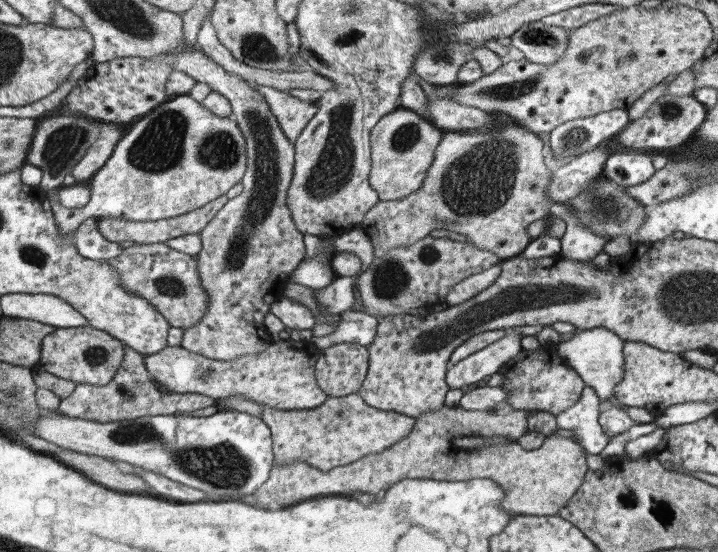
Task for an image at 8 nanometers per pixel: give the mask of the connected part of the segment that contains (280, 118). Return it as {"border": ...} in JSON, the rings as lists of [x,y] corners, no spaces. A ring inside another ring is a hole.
{"border":[[[253,84],[253,87],[264,98],[279,128],[284,132],[285,138],[290,143],[294,143],[298,134],[304,129],[304,125],[315,115],[317,111],[315,103],[299,100],[288,92],[278,91],[268,86]]]}

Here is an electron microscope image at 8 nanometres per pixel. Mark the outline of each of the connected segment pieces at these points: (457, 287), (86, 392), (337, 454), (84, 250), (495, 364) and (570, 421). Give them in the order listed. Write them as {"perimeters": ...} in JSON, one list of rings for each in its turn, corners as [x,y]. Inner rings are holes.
{"perimeters":[[[[494,264],[491,268],[472,274],[463,280],[460,280],[457,284],[454,284],[444,298],[445,304],[449,307],[465,302],[468,298],[473,298],[476,294],[479,294],[482,290],[485,290],[491,283],[499,276],[500,266]]],[[[123,346],[123,354],[123,360],[115,376],[107,385],[75,385],[72,393],[67,398],[60,399],[57,408],[58,412],[65,414],[69,418],[82,418],[87,421],[108,423],[143,416],[182,414],[215,404],[214,399],[205,395],[160,392],[155,388],[155,384],[151,382],[152,379],[144,367],[144,356],[127,346]]],[[[358,393],[327,397],[319,406],[307,410],[277,410],[264,406],[260,416],[270,430],[273,465],[303,461],[323,472],[349,464],[365,455],[385,451],[405,438],[415,422],[414,418],[404,414],[367,406]]],[[[96,219],[81,221],[73,232],[73,240],[77,252],[86,259],[96,261],[109,261],[121,251],[119,243],[105,240],[97,230]]],[[[518,329],[506,330],[503,337],[491,345],[466,356],[463,360],[450,366],[444,374],[444,382],[449,389],[466,388],[497,373],[500,368],[515,358],[522,350]]],[[[584,386],[579,400],[571,408],[553,415],[555,427],[571,430],[570,438],[579,443],[585,454],[599,455],[609,439],[598,423],[599,401],[594,390]]]]}

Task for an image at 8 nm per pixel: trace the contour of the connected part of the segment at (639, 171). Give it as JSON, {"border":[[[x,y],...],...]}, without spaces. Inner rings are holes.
{"border":[[[638,152],[608,155],[602,167],[602,174],[607,180],[624,188],[645,182],[654,171],[651,155]]]}

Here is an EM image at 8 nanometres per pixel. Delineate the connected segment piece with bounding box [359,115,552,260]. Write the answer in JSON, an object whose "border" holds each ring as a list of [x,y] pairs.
{"border":[[[498,115],[498,119],[502,120],[492,130],[441,132],[433,160],[419,188],[403,198],[376,202],[363,215],[359,227],[369,236],[374,257],[397,246],[409,246],[427,237],[431,230],[440,228],[467,236],[475,248],[488,250],[501,260],[518,255],[527,246],[531,240],[526,233],[527,226],[550,215],[551,202],[546,195],[546,186],[552,174],[543,164],[541,140],[509,118]]]}

